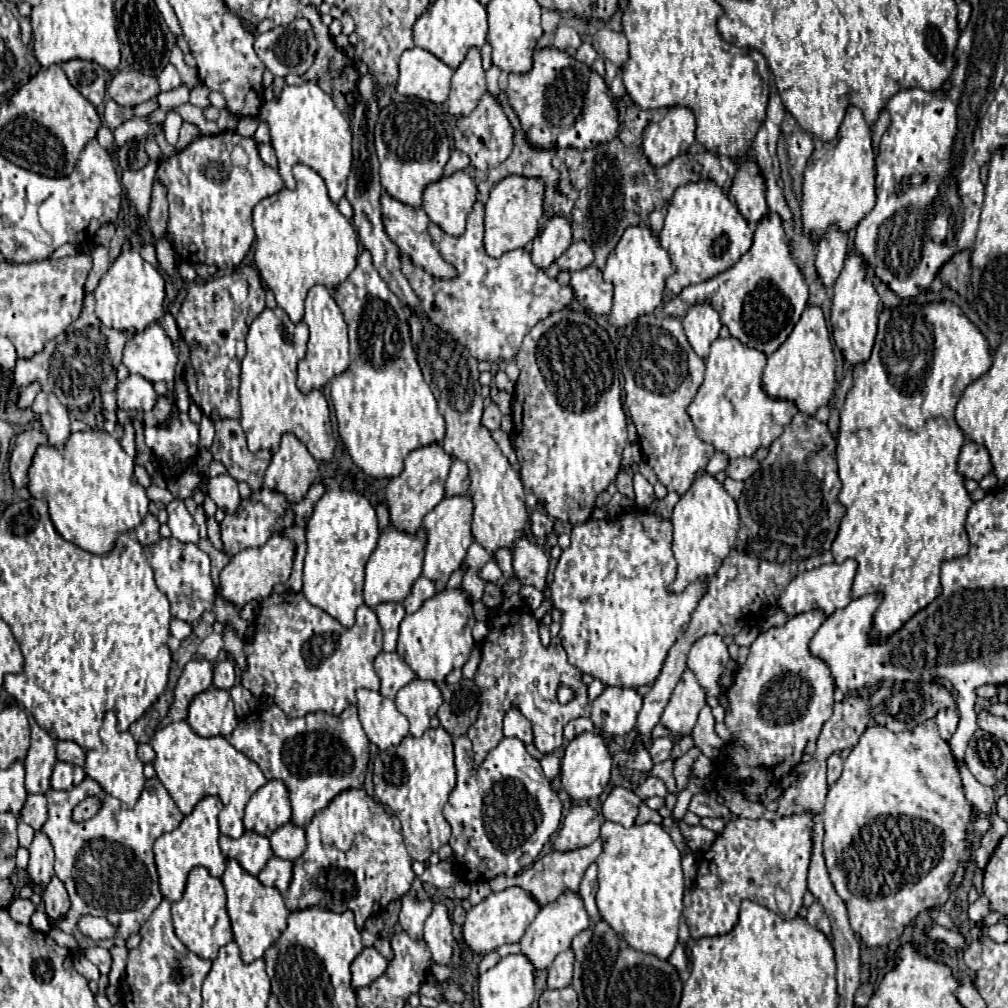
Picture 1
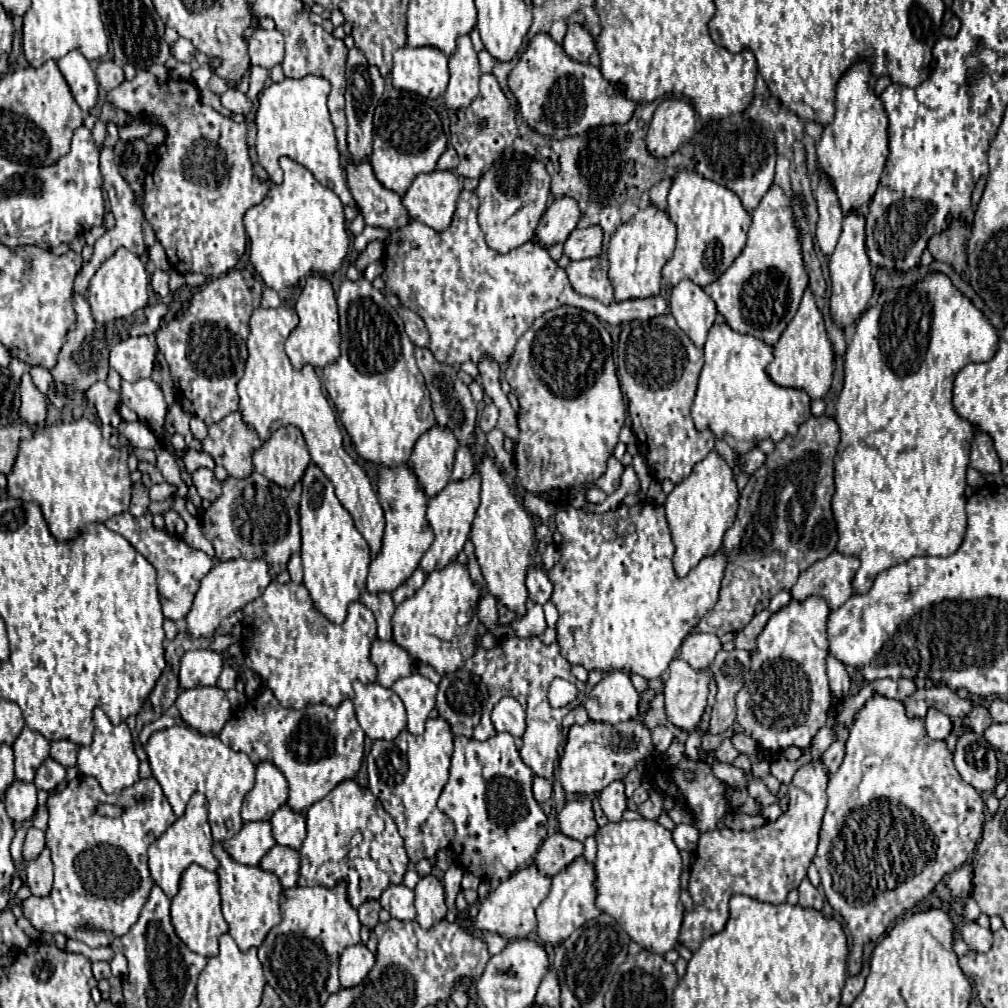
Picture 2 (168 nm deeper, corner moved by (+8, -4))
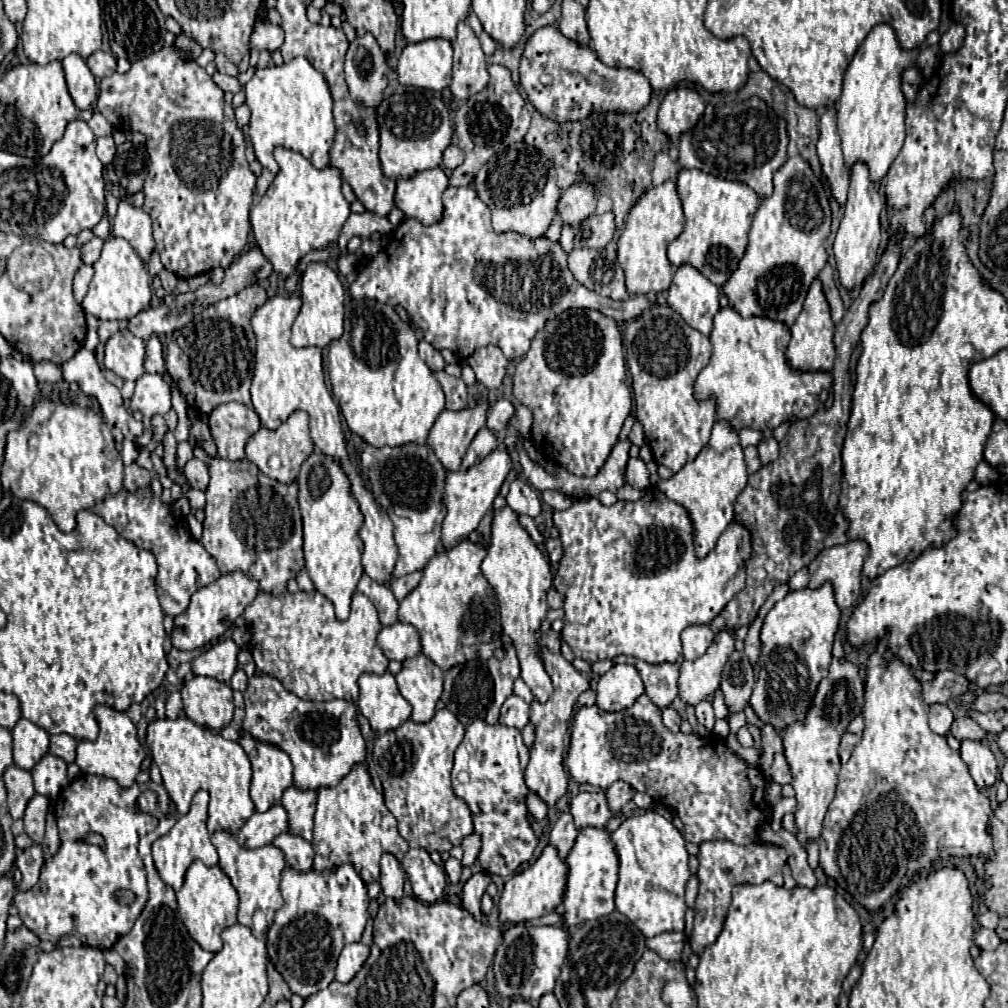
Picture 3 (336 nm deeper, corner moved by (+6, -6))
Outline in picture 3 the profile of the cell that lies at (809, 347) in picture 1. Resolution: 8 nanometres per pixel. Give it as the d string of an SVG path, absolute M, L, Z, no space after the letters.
M818 278L812 282L808 296L804 300L804 308L790 330L792 330L792 338L790 338L788 352L786 352L790 366L794 366L798 370L812 370L812 372L832 370L832 364L834 364L834 342L832 342L834 322L830 316L828 300L822 290L822 282Z

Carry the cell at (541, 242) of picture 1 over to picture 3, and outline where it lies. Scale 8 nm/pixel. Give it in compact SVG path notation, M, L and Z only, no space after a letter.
M572 184L568 190L562 192L562 198L558 202L558 214L560 220L576 226L580 224L584 218L588 218L590 214L594 214L596 210L596 192L592 188L588 188L586 184Z

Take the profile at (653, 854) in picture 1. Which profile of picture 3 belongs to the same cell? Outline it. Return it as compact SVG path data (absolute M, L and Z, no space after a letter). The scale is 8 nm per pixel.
M646 810L640 816L626 818L612 834L620 858L620 874L616 886L616 910L632 920L648 938L670 930L684 930L684 888L690 878L686 842L678 828Z

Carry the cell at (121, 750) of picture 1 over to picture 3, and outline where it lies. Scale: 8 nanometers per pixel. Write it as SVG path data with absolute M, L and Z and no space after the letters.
M98 704L94 714L96 714L96 720L100 724L98 740L96 742L90 742L90 740L78 742L76 764L80 766L80 770L84 774L114 778L114 780L120 782L120 786L128 788L128 786L134 784L134 780L136 780L136 776L140 772L140 764L142 764L142 760L146 756L144 746L136 738L136 726L132 724L132 720L128 718L126 712L118 712L118 710L110 708L108 704Z

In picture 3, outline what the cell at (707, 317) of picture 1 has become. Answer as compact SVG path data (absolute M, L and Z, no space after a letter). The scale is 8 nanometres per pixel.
M682 264L672 278L668 306L674 308L686 324L708 334L712 330L712 318L720 308L718 296L720 288L716 284L702 276L694 266Z

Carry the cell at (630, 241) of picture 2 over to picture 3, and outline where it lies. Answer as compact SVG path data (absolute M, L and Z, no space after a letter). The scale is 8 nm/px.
M666 180L660 186L652 186L632 206L626 218L624 232L618 240L618 260L626 272L626 288L630 294L668 290L674 268L666 256L666 248L682 232L682 228L684 228L684 212L674 180Z

